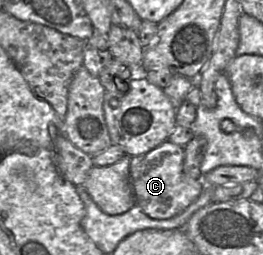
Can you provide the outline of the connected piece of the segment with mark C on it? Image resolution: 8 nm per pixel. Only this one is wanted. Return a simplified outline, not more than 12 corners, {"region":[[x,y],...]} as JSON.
{"region":[[164,141],[131,156],[135,202],[174,217],[202,193],[184,147]]}

